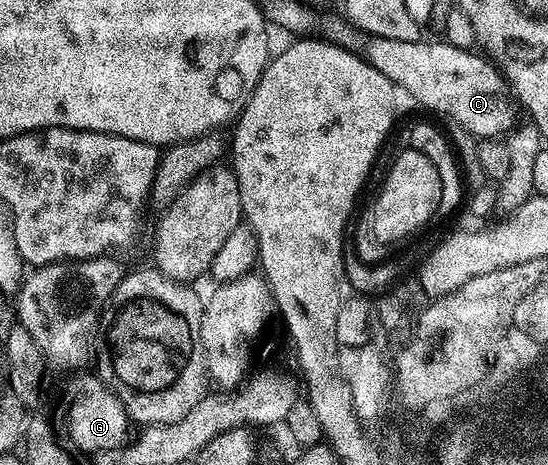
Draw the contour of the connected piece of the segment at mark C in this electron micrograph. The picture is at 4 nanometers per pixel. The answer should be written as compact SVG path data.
M373 38L368 43L369 50L363 55L369 64L404 95L406 92L414 96L427 111L446 116L451 123L478 138L497 138L500 132L510 131L515 104L509 84L492 59L476 56L476 51L459 49L446 42L412 44Z

